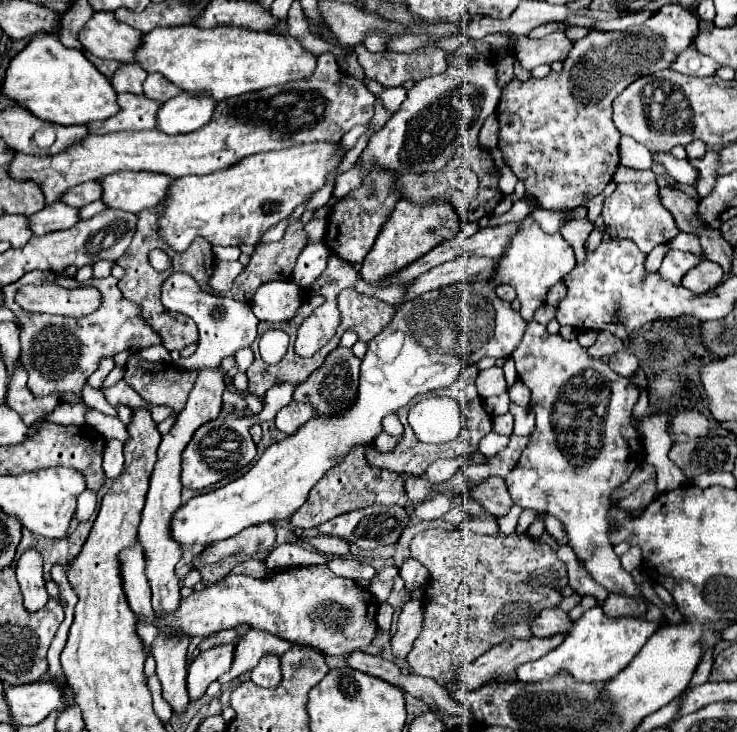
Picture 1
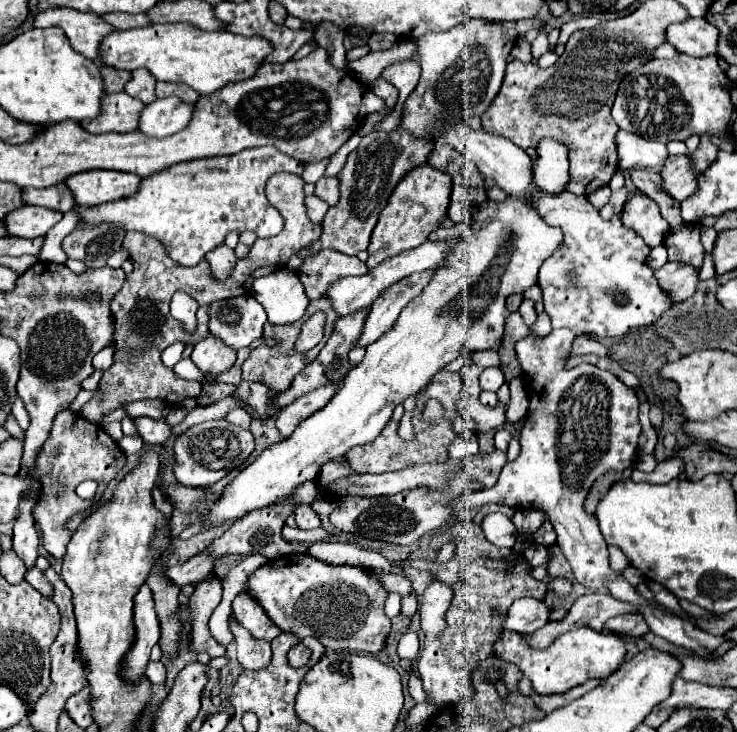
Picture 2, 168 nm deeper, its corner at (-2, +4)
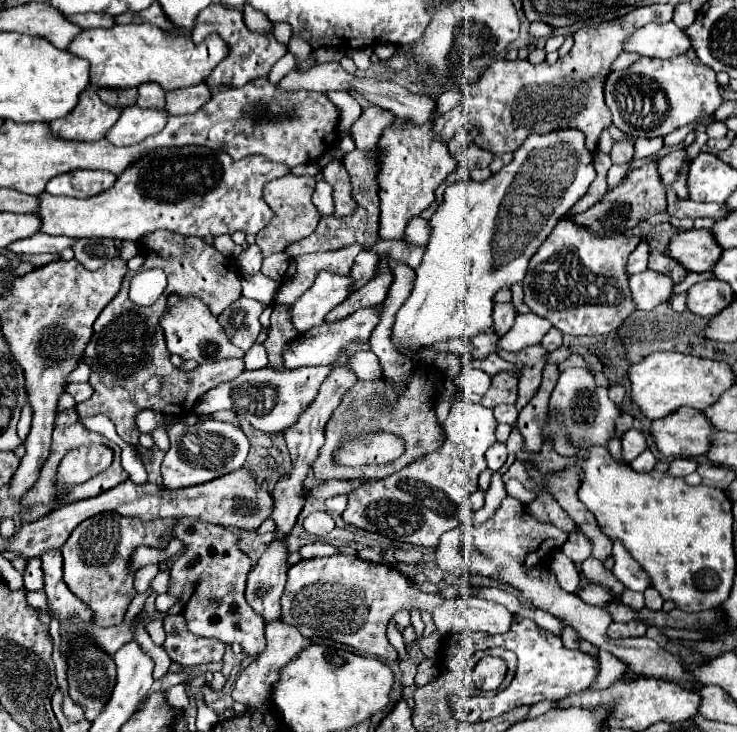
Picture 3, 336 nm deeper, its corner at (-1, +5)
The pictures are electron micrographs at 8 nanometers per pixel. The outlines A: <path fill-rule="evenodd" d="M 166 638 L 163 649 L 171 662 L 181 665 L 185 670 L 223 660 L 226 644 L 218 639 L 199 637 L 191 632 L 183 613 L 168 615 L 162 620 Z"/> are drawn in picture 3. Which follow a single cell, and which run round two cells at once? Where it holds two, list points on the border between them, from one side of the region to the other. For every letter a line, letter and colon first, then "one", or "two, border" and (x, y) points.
A: one

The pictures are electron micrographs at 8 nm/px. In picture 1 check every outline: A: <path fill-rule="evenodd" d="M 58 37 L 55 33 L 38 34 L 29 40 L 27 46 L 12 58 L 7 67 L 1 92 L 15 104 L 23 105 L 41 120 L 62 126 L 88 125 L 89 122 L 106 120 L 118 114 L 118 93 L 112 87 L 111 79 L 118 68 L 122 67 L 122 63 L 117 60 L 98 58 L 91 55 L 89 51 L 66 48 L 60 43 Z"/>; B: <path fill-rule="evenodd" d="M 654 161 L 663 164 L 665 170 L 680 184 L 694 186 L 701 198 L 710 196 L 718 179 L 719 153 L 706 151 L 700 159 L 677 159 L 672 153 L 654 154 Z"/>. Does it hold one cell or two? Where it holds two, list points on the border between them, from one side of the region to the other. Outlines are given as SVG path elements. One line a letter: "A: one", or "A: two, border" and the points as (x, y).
A: two, border (83, 51), (82, 53), (85, 57), (104, 76), (110, 79)
B: two, border (691, 159), (690, 163), (698, 171), (695, 186)

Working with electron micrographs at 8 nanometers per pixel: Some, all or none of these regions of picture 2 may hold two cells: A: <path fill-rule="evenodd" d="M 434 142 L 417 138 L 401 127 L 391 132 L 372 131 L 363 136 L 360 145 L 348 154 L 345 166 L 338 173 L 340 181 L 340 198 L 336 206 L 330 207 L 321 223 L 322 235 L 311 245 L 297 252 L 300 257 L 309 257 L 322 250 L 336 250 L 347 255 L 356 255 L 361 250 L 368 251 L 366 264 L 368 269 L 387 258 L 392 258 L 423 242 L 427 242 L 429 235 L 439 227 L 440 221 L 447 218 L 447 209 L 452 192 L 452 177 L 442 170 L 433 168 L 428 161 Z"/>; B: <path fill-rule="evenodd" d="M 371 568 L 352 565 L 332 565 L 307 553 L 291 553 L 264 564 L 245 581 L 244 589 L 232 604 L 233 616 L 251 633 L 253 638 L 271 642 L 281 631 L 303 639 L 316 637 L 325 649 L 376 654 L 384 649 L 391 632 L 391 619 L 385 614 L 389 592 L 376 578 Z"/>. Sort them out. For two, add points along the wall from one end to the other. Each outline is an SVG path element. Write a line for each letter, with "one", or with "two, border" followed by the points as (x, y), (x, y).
A: two, border (426, 162), (414, 166), (391, 192), (378, 214), (367, 249)
B: two, border (243, 589), (259, 604), (280, 631)

